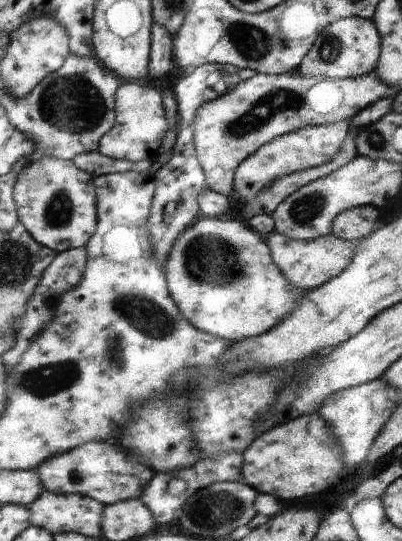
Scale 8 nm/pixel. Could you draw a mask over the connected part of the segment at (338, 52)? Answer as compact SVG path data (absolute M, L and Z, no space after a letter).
M346 17L335 19L329 25L330 30L326 30L322 38L317 38L299 71L306 76L323 76L328 79L360 78L372 73L381 51L381 36L374 21Z

